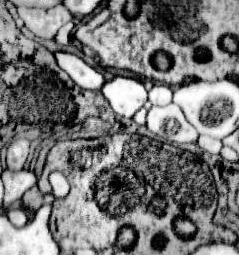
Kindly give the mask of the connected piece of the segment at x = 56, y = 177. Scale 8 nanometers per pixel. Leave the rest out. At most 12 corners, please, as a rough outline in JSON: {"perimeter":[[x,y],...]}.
{"perimeter":[[52,172],[49,182],[55,199],[69,193],[69,182],[61,172]]}

